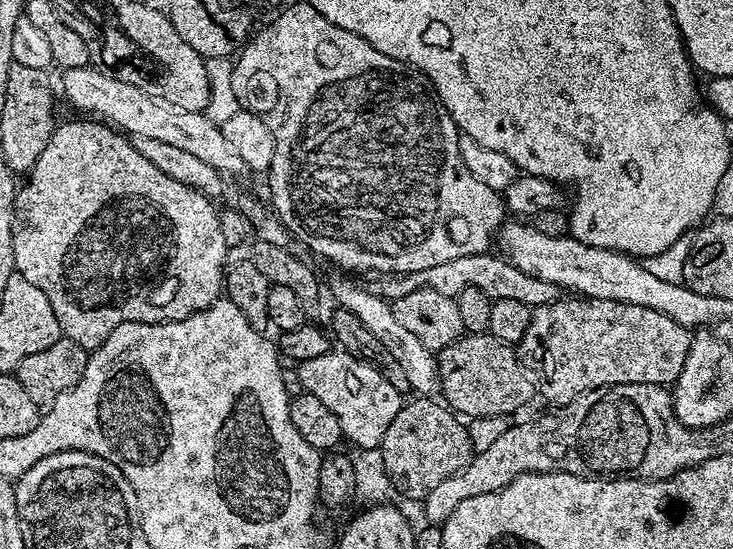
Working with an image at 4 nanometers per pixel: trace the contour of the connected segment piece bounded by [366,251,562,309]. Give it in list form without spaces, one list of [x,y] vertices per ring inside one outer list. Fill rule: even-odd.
[[[491,251],[482,254],[466,254],[466,258],[454,258],[450,262],[442,262],[442,266],[430,266],[430,270],[414,270],[413,272],[401,272],[399,274],[376,274],[369,279],[372,281],[367,282],[366,289],[370,294],[380,296],[389,302],[402,298],[405,294],[414,294],[414,290],[422,290],[423,288],[438,290],[438,294],[446,294],[453,298],[463,288],[477,288],[482,290],[482,294],[489,296],[492,301],[501,300],[502,298],[514,298],[514,302],[522,302],[530,309],[553,304],[555,300],[561,299],[562,290],[554,282],[546,282],[542,278],[534,278],[530,274],[526,274],[526,270],[518,270],[518,266],[514,266],[503,255],[492,255]]]

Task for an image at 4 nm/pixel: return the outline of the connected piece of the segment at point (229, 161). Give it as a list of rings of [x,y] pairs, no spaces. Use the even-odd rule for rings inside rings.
[[[96,66],[66,68],[59,74],[59,91],[61,88],[65,98],[84,111],[81,113],[91,114],[129,137],[150,138],[154,142],[178,146],[178,150],[195,154],[206,162],[206,166],[214,166],[222,174],[245,171],[242,157],[235,152],[234,146],[230,146],[230,142],[226,142],[226,134],[222,134],[220,125],[208,119],[204,112],[182,110],[182,106],[174,106],[174,102],[168,102],[166,98],[146,94],[142,88],[130,86],[130,82],[122,82]]]

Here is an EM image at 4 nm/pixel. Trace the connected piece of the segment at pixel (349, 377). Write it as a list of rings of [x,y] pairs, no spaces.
[[[330,350],[326,354],[318,354],[318,358],[306,358],[306,362],[298,365],[296,373],[304,391],[314,394],[314,398],[320,399],[337,416],[338,422],[342,422],[342,434],[347,443],[357,444],[360,448],[379,449],[382,438],[386,438],[386,429],[389,428],[390,422],[394,422],[394,418],[398,418],[398,410],[402,407],[402,393],[390,386],[379,368],[345,352]]]

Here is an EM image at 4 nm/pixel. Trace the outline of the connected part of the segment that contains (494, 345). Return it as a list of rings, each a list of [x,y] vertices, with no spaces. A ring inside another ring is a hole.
[[[465,334],[450,346],[439,349],[436,356],[436,369],[440,375],[443,403],[461,417],[506,415],[523,404],[533,403],[534,380],[531,375],[528,377],[529,369],[522,363],[517,349],[513,345],[503,344],[501,340],[490,334]]]

